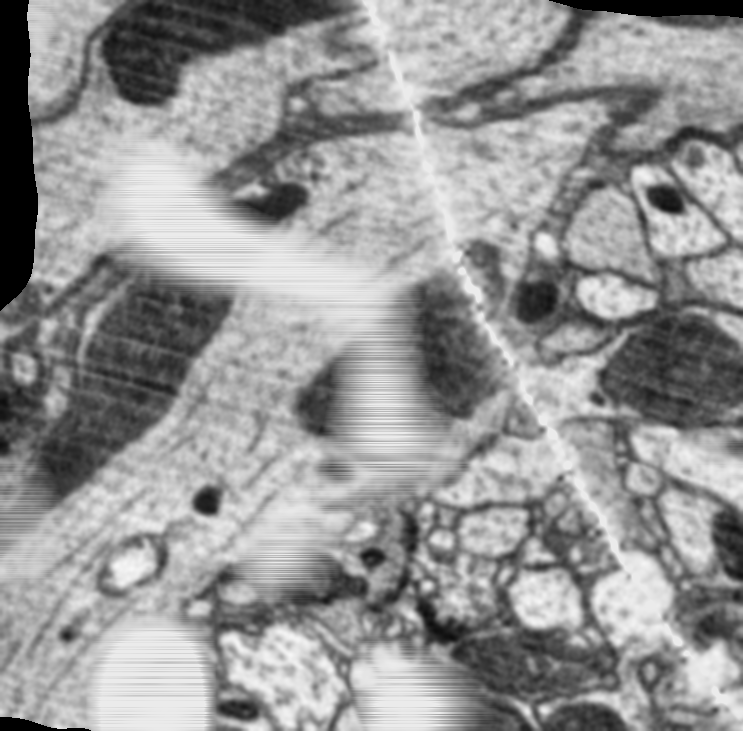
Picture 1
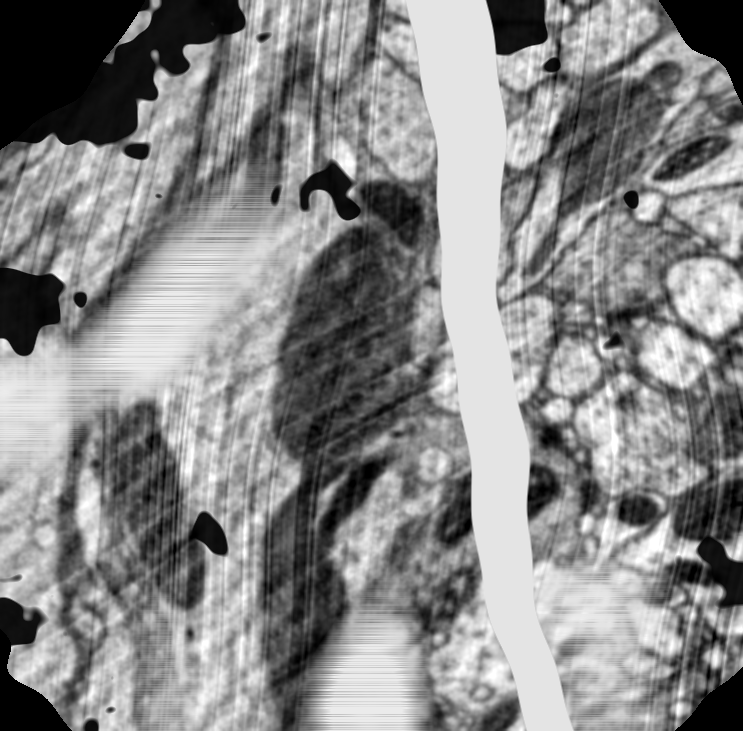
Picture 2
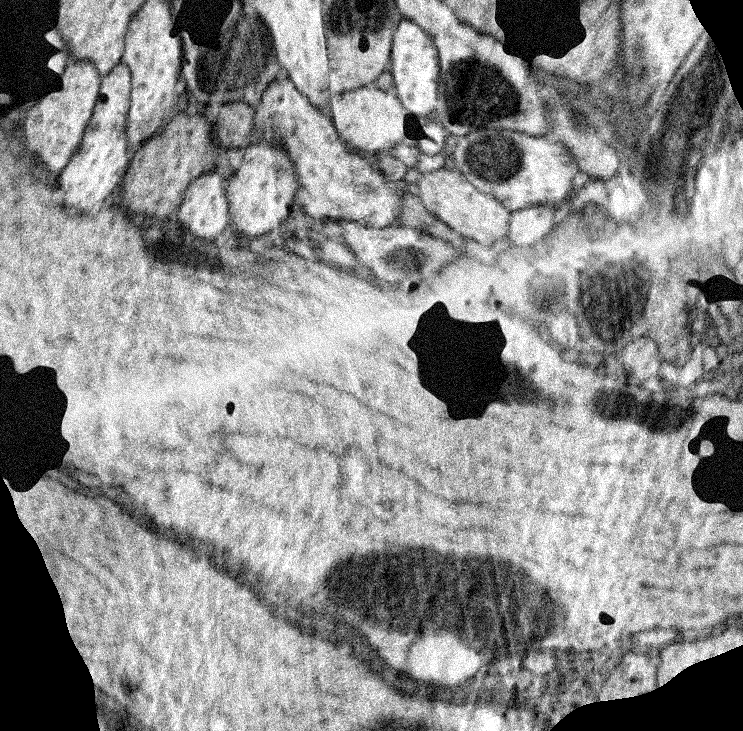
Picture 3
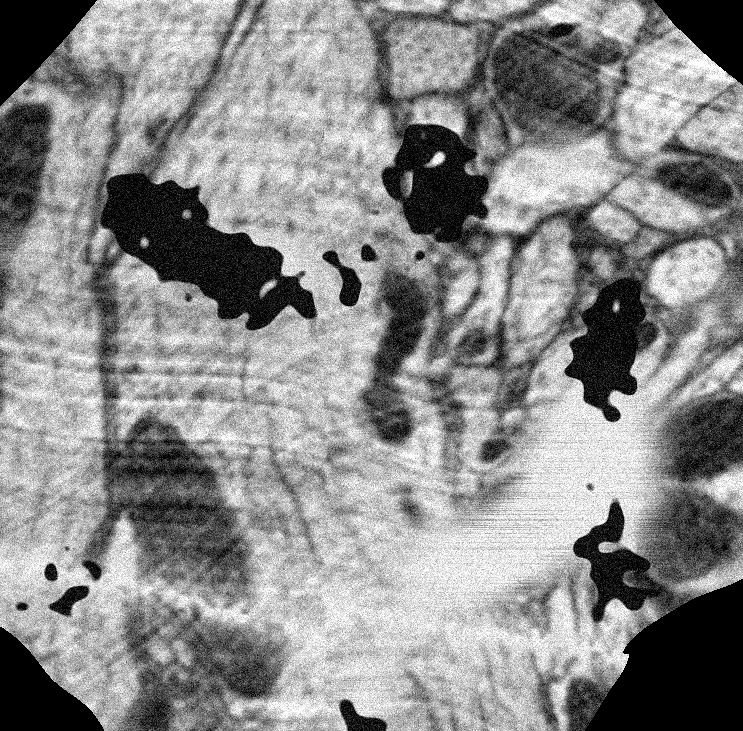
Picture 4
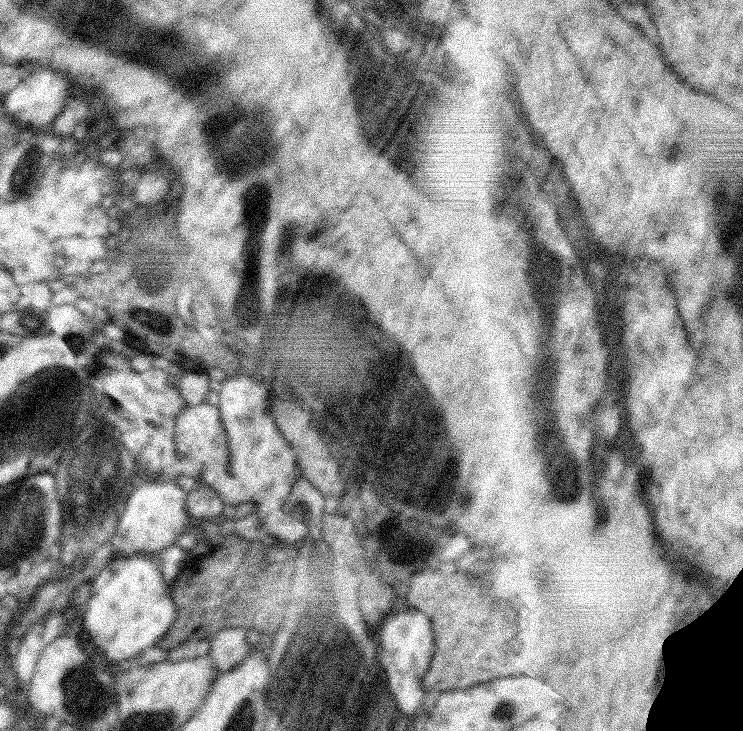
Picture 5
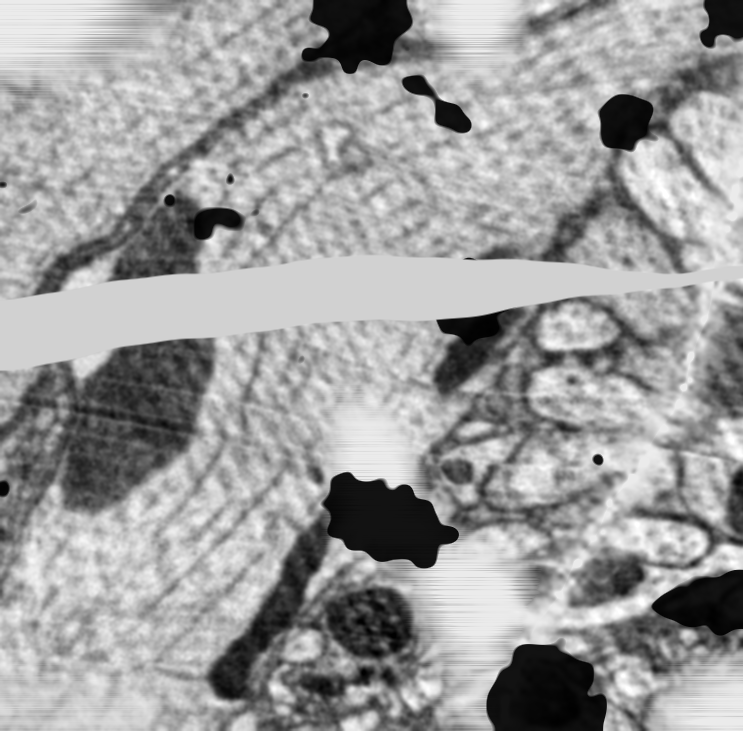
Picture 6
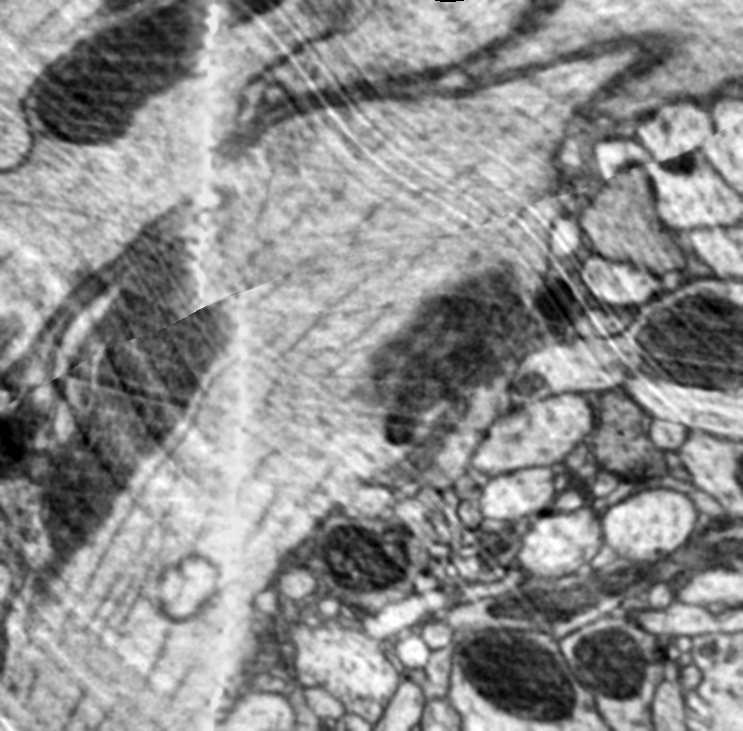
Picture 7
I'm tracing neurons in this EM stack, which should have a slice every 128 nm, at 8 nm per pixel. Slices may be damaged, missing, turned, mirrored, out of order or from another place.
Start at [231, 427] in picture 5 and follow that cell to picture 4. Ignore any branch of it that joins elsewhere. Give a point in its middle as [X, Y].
[545, 286]

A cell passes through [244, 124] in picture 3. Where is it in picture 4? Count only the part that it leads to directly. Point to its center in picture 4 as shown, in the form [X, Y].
[491, 134]

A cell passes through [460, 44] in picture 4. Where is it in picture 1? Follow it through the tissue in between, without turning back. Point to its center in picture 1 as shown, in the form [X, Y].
[608, 234]

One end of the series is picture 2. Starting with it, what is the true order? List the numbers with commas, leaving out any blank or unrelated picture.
2, 5, 1, 7, 4, 6, 3

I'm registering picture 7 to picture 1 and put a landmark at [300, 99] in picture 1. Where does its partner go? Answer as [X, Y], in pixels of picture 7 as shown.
[236, 100]

